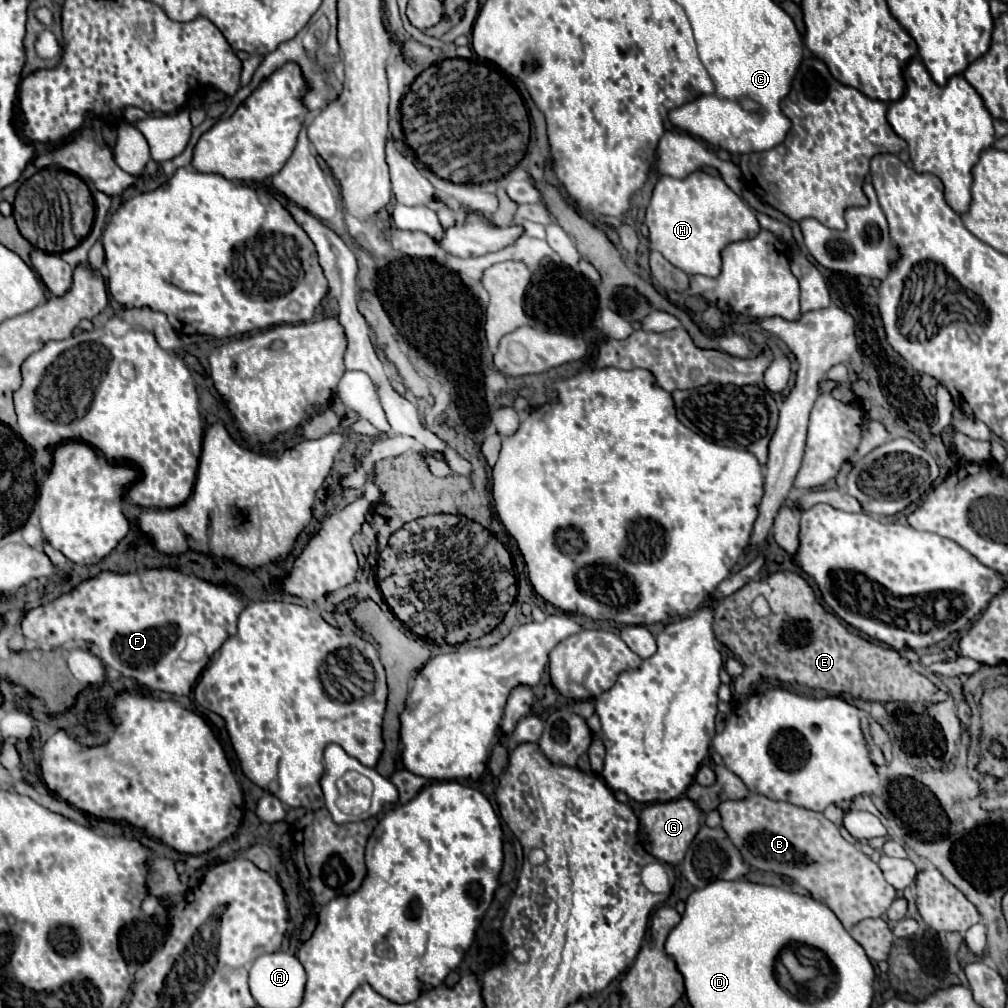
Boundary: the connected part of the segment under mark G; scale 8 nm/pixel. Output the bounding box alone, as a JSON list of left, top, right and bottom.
[640,796,704,864]

